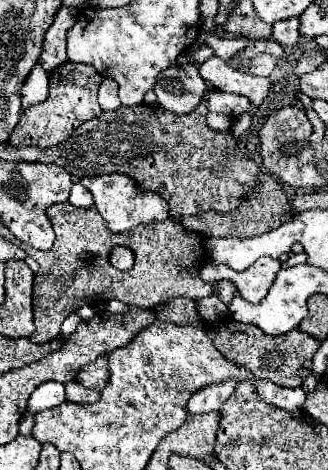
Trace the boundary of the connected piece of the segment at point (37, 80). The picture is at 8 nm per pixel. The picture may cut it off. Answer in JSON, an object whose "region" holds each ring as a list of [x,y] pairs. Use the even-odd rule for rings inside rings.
{"region":[[[42,65],[32,67],[30,75],[24,81],[22,87],[22,107],[30,107],[34,103],[46,101],[48,97],[48,71]]]}

